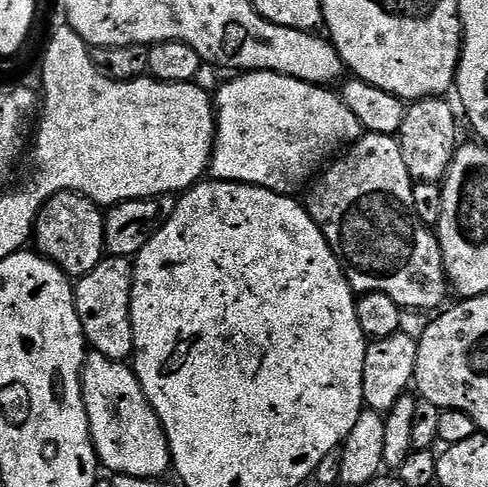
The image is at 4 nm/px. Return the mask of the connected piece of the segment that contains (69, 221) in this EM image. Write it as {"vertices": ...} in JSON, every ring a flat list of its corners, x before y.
{"vertices":[[58,192,38,211,38,218,32,229,32,244,67,276,81,278,96,270,96,266,104,258,105,225,103,209,93,200,79,196,76,192]]}

